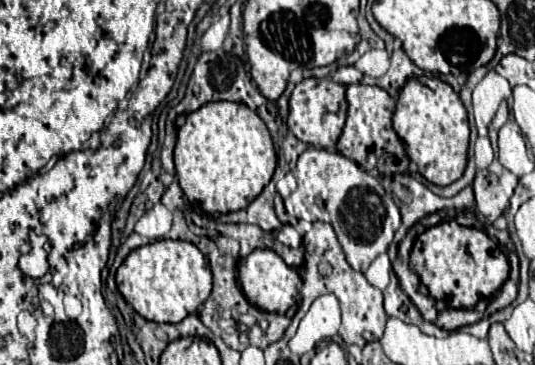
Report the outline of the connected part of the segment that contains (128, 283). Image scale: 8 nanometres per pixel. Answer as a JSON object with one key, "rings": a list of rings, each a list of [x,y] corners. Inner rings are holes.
{"rings":[[[161,239],[129,253],[117,269],[117,287],[125,301],[147,321],[179,323],[209,299],[211,269],[207,257],[193,243]]]}

